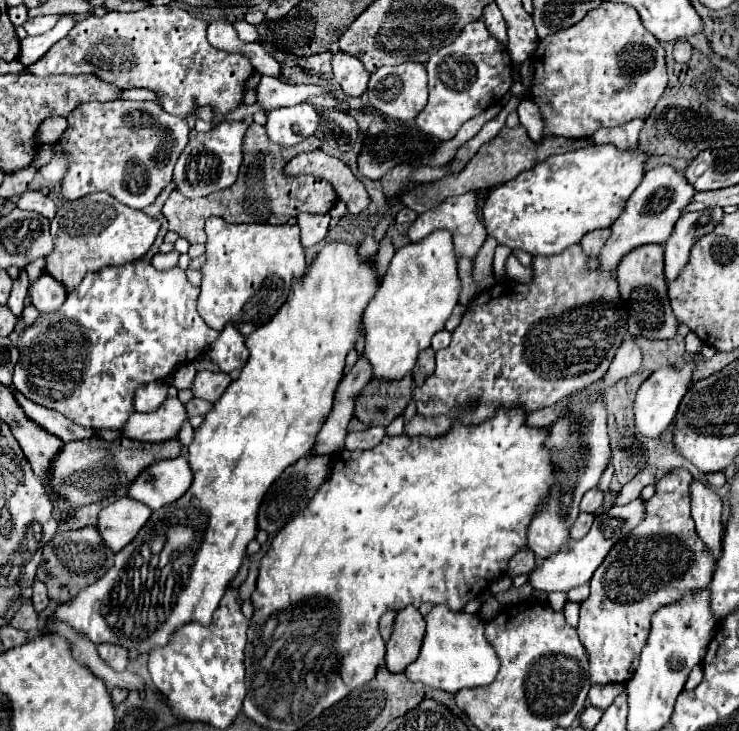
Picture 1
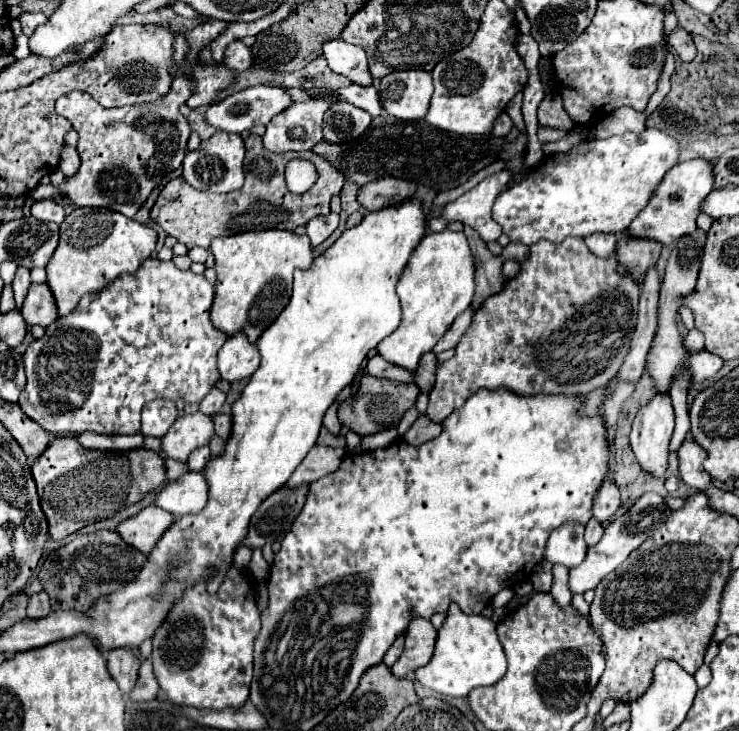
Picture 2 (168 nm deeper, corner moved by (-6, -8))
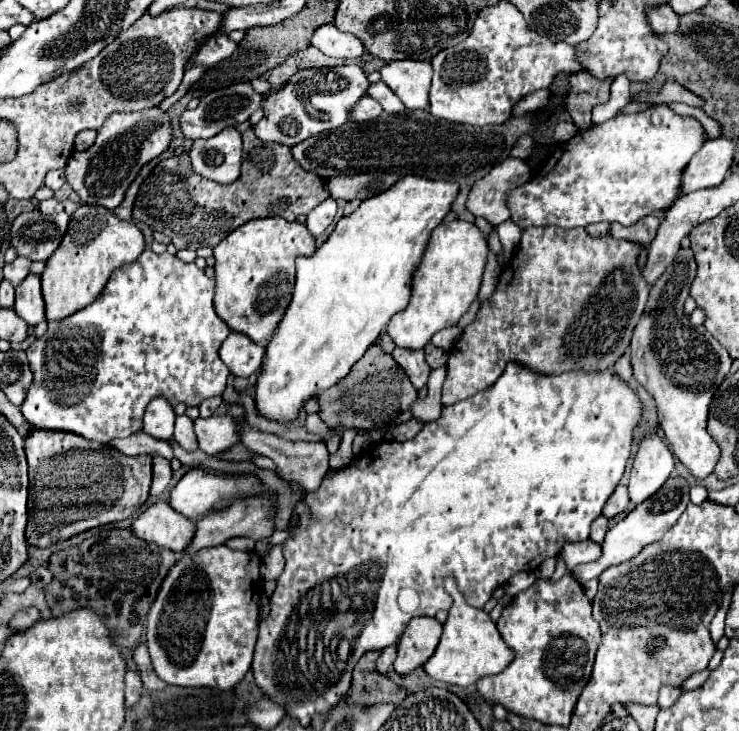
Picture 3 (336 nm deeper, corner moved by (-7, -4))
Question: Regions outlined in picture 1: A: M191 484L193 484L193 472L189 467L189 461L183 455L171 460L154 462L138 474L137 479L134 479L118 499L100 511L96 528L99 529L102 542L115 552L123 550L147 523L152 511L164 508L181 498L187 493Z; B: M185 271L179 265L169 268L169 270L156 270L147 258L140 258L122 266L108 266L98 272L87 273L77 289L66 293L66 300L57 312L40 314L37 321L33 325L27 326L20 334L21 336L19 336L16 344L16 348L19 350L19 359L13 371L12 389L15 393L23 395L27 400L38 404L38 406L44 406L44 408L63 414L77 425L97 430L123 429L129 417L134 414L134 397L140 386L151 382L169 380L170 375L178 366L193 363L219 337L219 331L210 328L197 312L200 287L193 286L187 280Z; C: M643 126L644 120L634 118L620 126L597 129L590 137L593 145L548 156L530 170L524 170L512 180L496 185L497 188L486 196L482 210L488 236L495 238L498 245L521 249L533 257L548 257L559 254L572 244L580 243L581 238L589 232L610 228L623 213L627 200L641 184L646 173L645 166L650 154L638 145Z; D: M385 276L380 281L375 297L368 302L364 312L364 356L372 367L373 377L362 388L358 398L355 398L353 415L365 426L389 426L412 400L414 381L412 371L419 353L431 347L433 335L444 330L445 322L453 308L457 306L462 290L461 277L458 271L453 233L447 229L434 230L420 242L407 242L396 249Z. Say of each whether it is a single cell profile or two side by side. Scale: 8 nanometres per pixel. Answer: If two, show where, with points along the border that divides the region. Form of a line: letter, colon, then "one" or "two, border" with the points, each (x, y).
A: two, border (123, 493), (143, 502), (151, 511)
B: one
C: two, border (594, 143), (596, 141), (613, 143), (620, 149), (637, 146)
D: two, border (411, 373), (408, 372), (395, 380), (372, 379)

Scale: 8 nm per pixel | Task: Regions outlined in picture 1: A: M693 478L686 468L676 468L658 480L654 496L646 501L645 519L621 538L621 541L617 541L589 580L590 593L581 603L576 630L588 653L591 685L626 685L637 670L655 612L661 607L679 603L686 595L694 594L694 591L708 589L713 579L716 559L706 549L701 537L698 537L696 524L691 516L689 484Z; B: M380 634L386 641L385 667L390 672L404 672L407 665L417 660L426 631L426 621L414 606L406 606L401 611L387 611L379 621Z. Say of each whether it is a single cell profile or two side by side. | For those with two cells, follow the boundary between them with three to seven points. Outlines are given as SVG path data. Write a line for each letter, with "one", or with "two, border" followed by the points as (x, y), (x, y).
A: one
B: two, border (396, 611), (392, 626), (387, 641)

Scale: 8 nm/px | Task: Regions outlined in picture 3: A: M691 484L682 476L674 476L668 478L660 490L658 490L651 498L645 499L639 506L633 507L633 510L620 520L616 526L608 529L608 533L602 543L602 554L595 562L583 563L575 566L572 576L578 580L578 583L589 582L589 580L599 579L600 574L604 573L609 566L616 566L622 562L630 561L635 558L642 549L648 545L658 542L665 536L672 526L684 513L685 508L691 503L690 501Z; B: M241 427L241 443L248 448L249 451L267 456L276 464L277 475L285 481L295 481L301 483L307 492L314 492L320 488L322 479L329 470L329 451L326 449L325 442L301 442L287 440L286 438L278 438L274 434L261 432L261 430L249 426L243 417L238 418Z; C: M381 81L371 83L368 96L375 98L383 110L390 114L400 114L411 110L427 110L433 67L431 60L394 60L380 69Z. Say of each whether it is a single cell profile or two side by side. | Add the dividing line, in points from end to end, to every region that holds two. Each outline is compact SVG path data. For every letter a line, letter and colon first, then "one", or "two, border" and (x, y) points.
A: one
B: one
C: two, border (381, 81), (397, 96), (407, 110)

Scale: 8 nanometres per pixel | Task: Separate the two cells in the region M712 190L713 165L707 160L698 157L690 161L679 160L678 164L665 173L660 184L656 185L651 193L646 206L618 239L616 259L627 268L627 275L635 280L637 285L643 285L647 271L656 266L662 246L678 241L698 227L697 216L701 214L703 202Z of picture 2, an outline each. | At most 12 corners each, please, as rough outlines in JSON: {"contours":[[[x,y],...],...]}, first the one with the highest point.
{"contours":[[[695,157],[665,173],[622,236],[667,246],[692,233],[714,190]],[[619,236],[617,261],[643,285],[662,245]]]}

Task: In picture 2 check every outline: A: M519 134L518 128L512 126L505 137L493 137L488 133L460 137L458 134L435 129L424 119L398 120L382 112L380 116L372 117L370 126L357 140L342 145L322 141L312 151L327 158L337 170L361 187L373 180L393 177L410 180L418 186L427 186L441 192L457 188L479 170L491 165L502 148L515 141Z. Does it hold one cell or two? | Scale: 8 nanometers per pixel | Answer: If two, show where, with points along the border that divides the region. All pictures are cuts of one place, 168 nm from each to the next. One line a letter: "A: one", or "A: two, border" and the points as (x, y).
A: one

